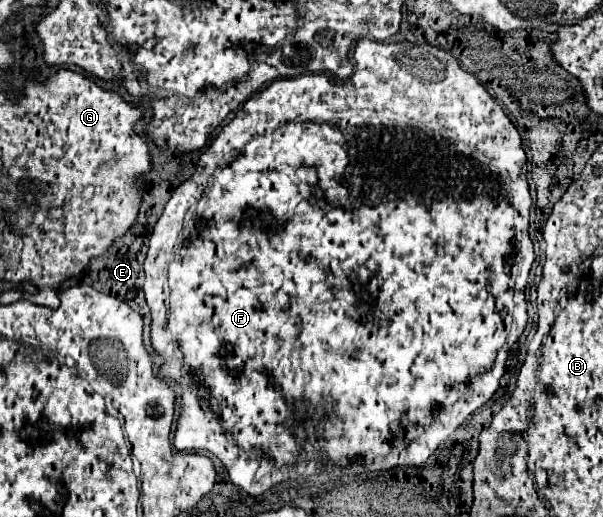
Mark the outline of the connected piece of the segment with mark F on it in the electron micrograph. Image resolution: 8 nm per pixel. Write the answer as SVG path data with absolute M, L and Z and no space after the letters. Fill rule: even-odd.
M359 39L355 53L353 53L353 75L343 81L335 83L335 79L327 73L313 73L313 75L299 75L291 79L277 79L267 89L259 91L255 97L243 103L243 107L235 113L235 119L227 123L219 135L215 135L207 149L201 153L197 161L195 173L185 179L171 195L163 215L159 217L157 225L153 227L149 251L145 259L145 301L151 309L151 345L153 349L163 357L161 375L165 379L175 381L181 387L181 417L177 421L175 431L175 447L179 451L209 451L221 459L221 463L227 467L229 479L233 485L245 489L249 495L261 495L275 487L277 483L283 483L291 479L291 475L307 469L309 477L323 475L331 471L339 471L341 467L349 473L365 473L365 471L385 471L393 467L405 467L405 465L423 465L433 451L481 405L485 405L493 393L499 389L499 381L505 373L505 361L509 357L509 351L513 349L515 341L521 337L525 325L527 325L527 309L525 309L525 285L529 277L529 269L535 261L533 255L533 243L529 237L529 210L532 199L529 194L527 181L527 157L521 147L521 135L515 129L515 125L509 121L509 117L503 113L499 103L487 93L487 89L467 71L463 71L457 63L457 59L429 43L377 43L369 39ZM371 305L377 305L377 311L371 309Z

